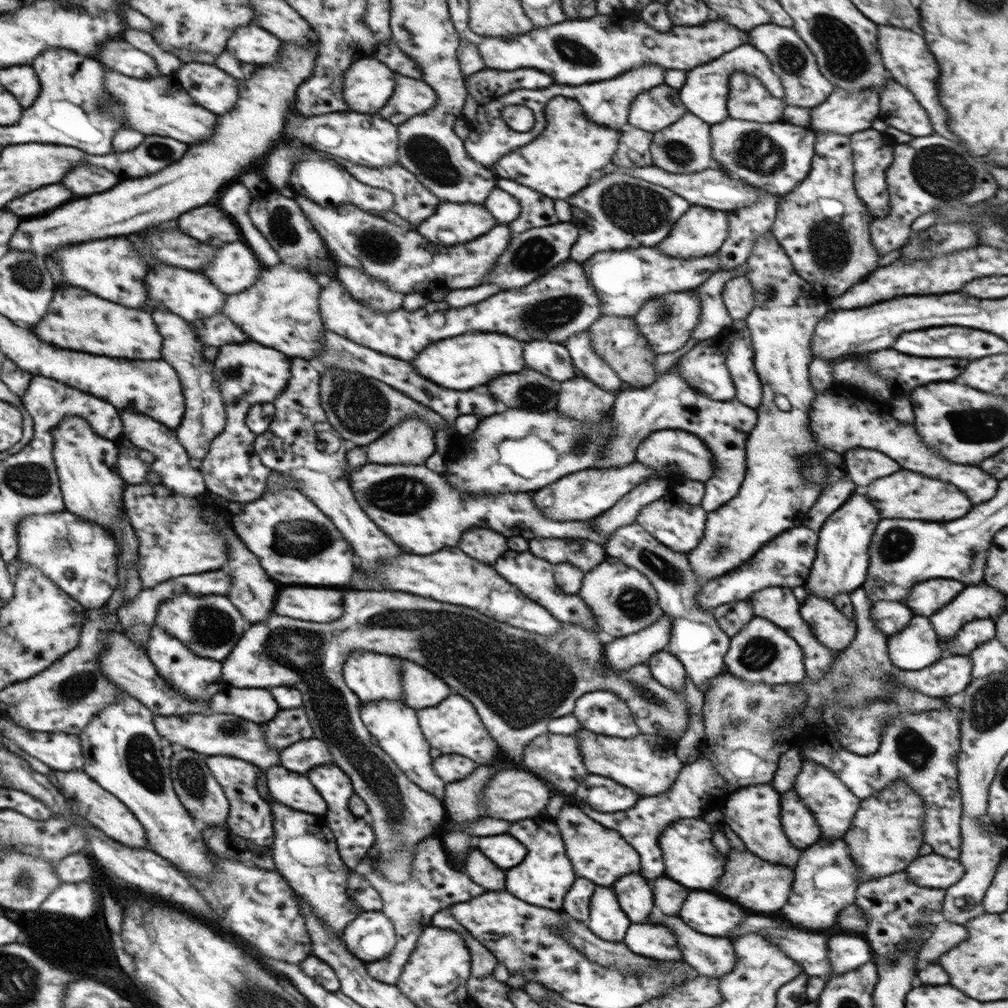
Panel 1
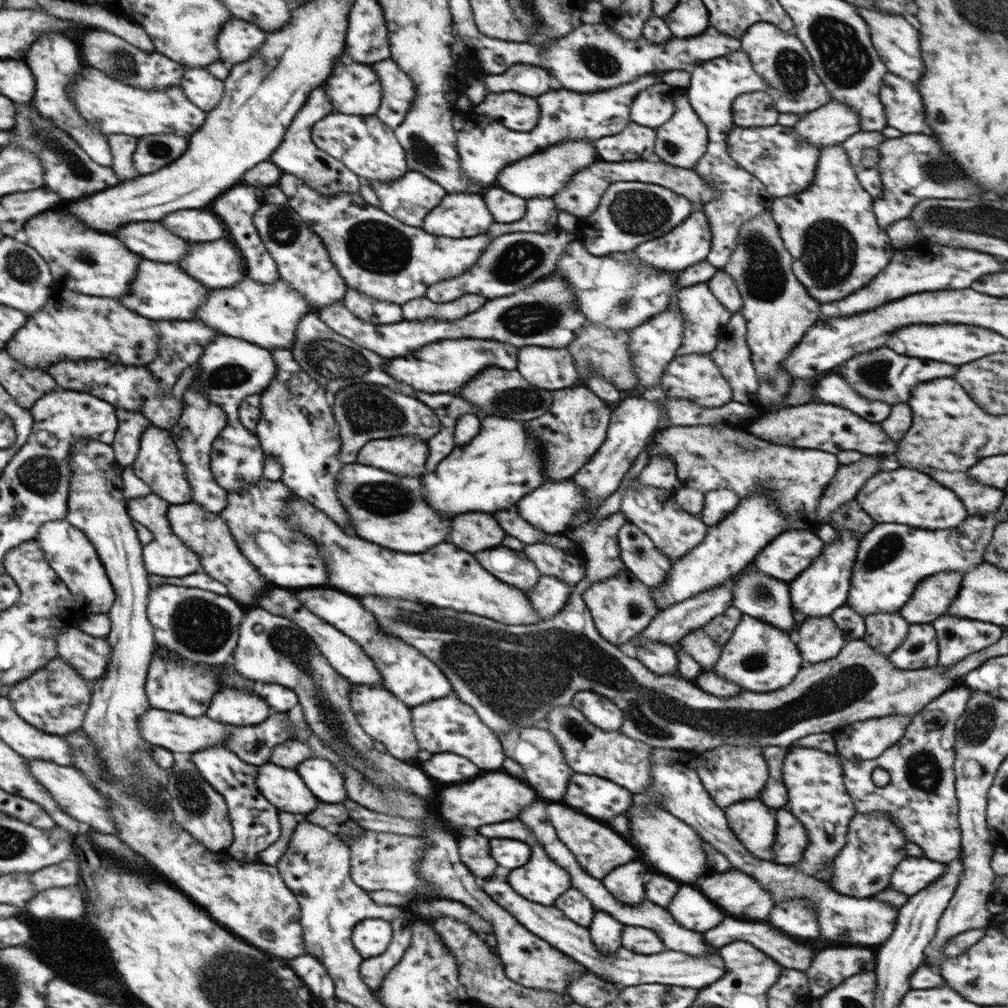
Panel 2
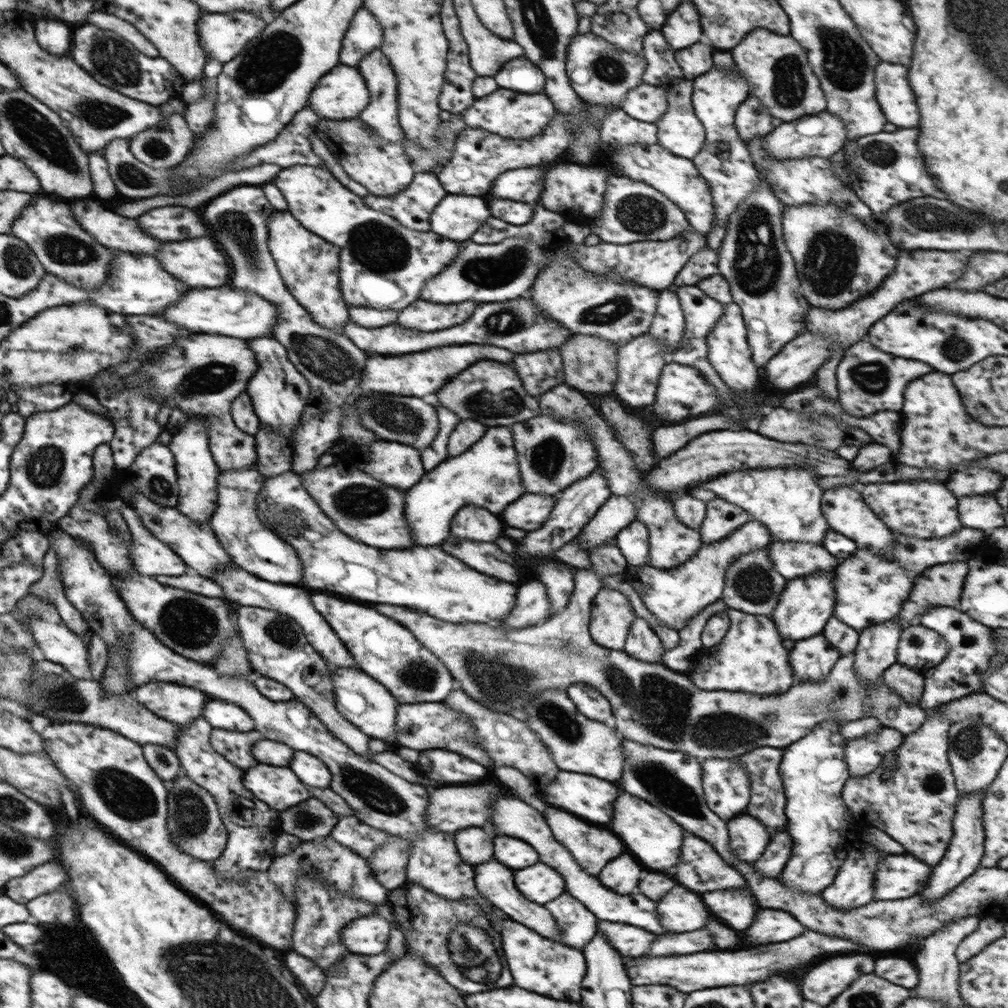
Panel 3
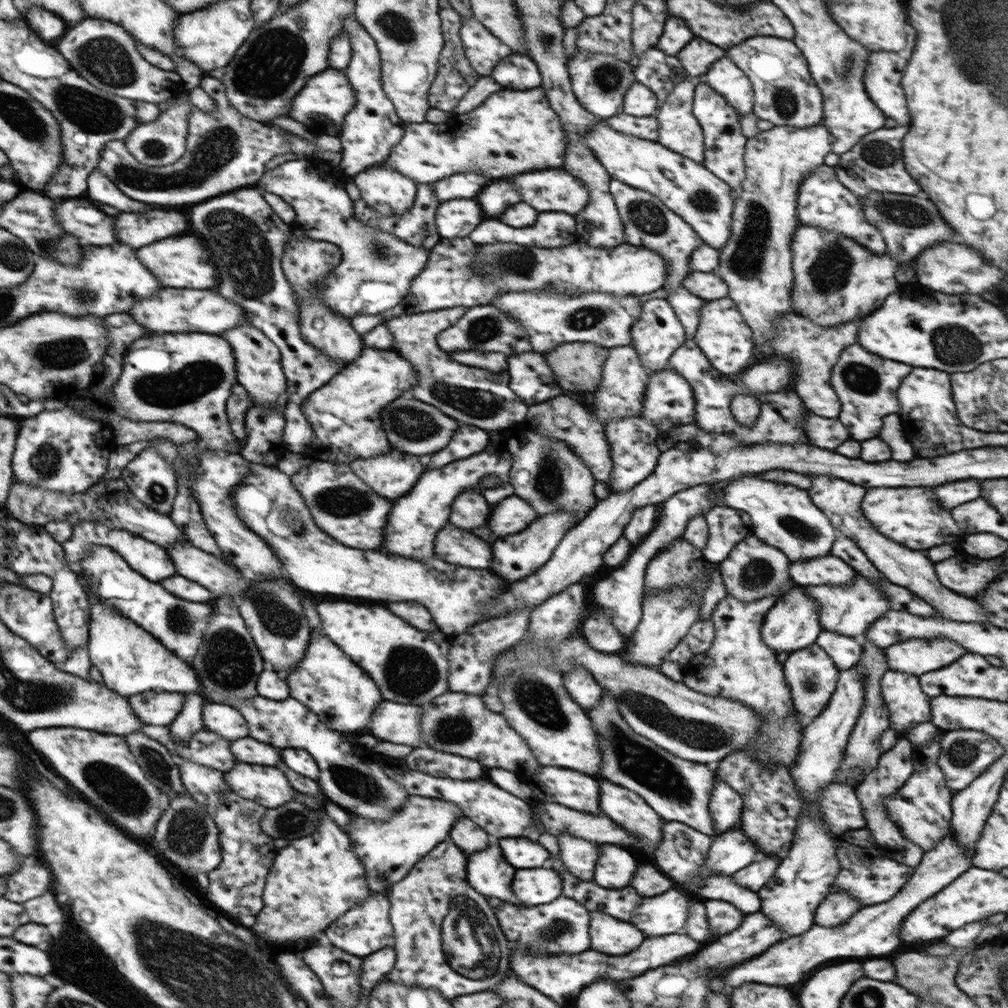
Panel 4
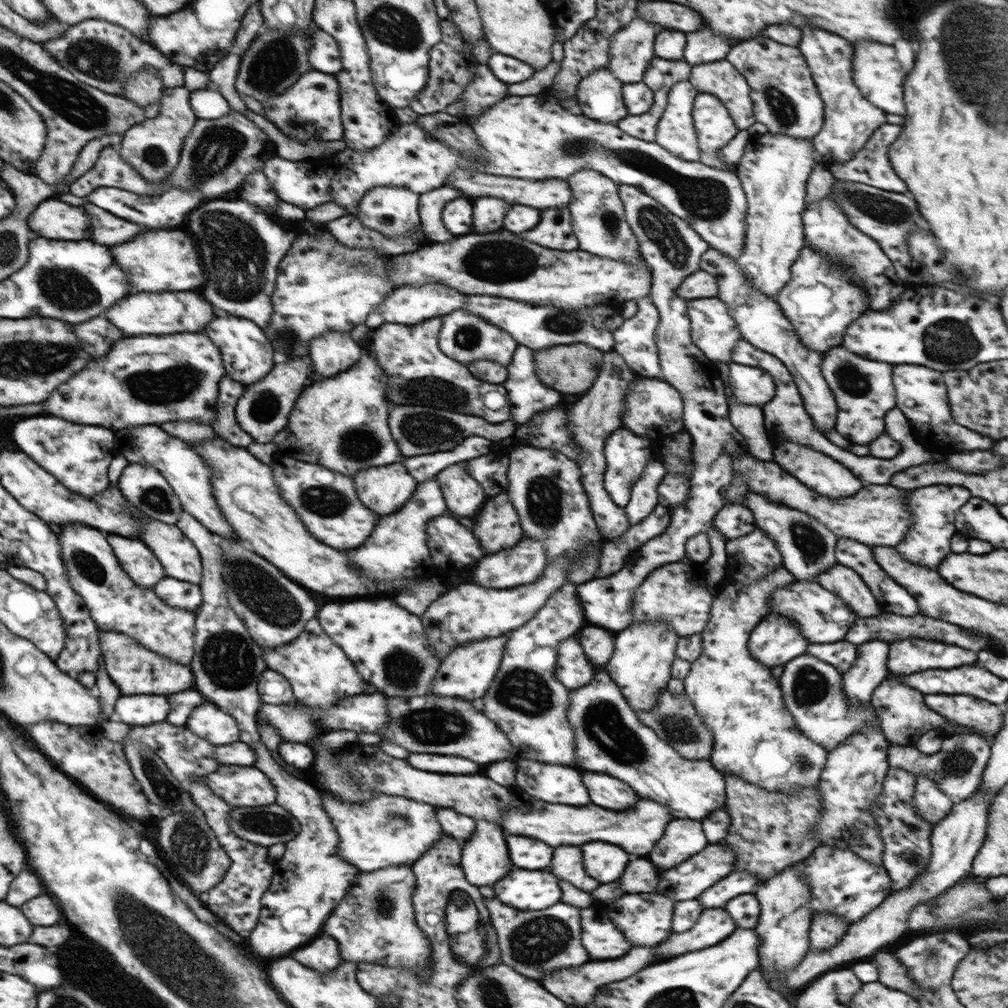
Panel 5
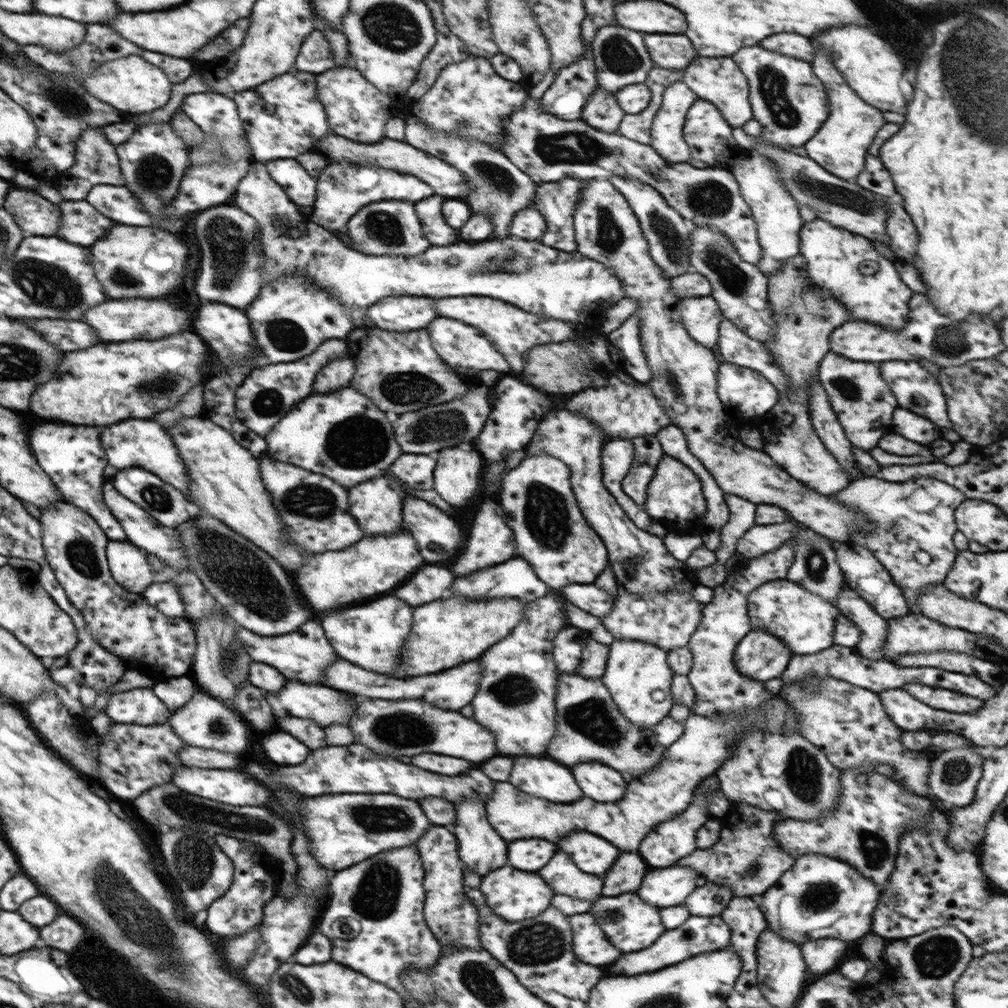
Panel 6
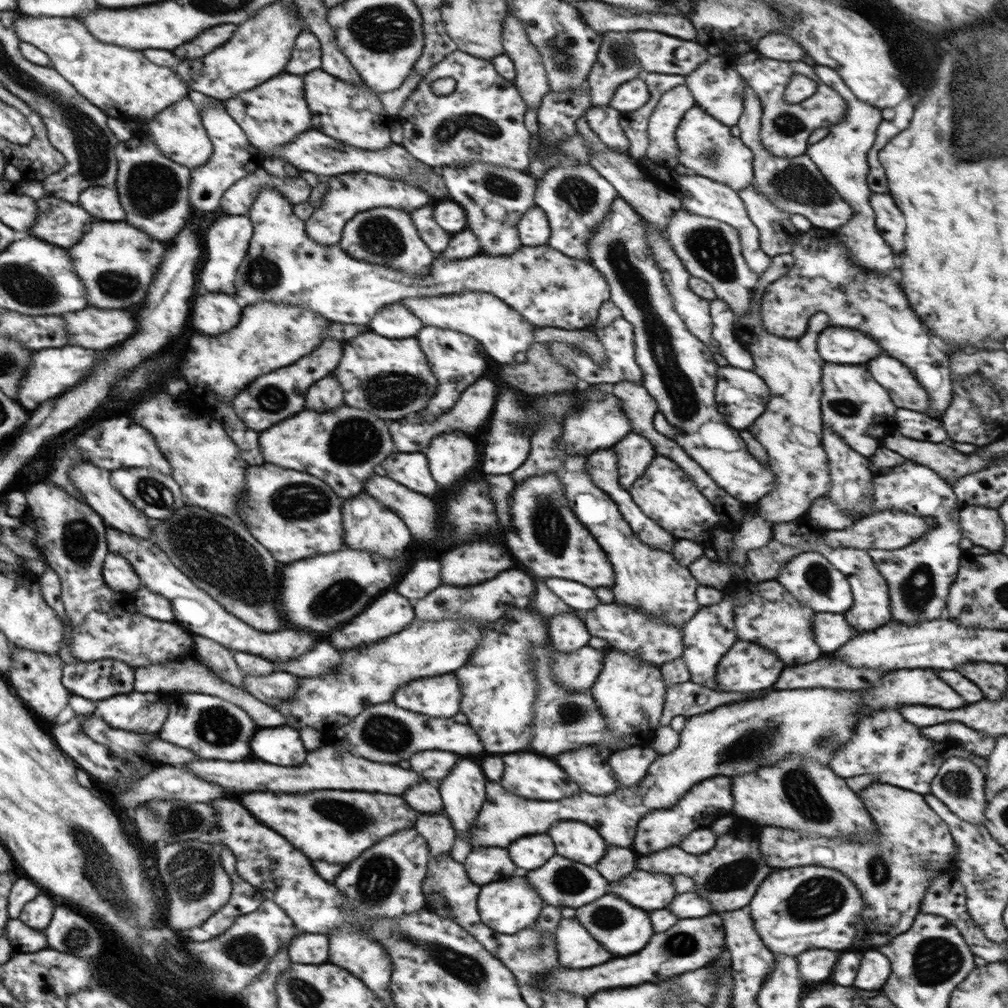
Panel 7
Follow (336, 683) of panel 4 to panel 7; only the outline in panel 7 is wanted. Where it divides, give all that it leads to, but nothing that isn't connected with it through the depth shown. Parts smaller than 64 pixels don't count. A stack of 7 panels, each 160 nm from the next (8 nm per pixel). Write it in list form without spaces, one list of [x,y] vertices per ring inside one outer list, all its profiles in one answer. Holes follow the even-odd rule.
[[[107,527],[107,544],[110,552],[124,556],[134,566],[136,574],[142,582],[142,586],[149,588],[152,592],[167,598],[172,605],[175,620],[180,622],[189,632],[205,636],[210,640],[219,642],[231,651],[245,652],[260,655],[266,660],[274,662],[292,660],[311,650],[320,641],[318,636],[312,632],[304,632],[299,628],[284,628],[280,631],[262,632],[253,629],[237,616],[224,610],[216,600],[212,600],[206,592],[202,592],[194,580],[182,574],[183,571],[175,566],[170,556],[164,553],[154,542],[148,539],[126,534],[124,531]]]

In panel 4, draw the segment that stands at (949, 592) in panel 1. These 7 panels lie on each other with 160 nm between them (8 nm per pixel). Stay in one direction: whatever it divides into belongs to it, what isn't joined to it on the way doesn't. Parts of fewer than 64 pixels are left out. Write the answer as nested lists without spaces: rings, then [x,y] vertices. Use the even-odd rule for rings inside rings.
[[[965,555],[946,558],[935,562],[935,572],[940,582],[956,594],[974,598],[982,594],[992,580],[996,580],[1003,571],[1004,556],[980,560]],[[992,566],[992,570],[990,570]]]

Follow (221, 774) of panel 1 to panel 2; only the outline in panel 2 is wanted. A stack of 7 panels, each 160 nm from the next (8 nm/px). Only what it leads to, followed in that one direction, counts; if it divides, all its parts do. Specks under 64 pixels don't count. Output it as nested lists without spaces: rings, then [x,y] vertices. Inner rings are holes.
[[[222,745],[191,753],[191,761],[226,801],[233,828],[233,843],[228,848],[229,855],[236,860],[260,862],[258,853],[274,844],[280,836],[280,821],[278,821],[279,810],[260,794],[256,786],[258,766],[240,760],[237,754]]]

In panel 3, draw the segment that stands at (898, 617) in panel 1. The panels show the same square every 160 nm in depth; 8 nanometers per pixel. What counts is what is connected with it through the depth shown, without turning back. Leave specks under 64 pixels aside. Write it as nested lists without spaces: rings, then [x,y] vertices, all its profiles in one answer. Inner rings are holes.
[[[893,619],[870,625],[859,632],[855,648],[855,673],[859,680],[873,684],[883,672],[897,662],[897,646],[902,626]]]

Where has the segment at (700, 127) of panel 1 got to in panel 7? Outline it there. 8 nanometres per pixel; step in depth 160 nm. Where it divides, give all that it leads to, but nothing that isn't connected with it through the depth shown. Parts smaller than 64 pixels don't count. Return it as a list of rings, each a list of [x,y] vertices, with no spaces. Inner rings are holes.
[[[680,84],[667,90],[654,107],[647,124],[647,158],[662,167],[674,168],[680,154],[675,132],[687,110],[696,106],[688,87]]]

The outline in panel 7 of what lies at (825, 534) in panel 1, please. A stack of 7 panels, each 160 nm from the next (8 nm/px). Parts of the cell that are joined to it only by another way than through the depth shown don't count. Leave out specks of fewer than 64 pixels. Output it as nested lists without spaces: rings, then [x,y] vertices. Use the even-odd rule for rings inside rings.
[[[737,640],[719,660],[715,682],[724,693],[752,693],[771,688],[784,668],[784,663],[763,646],[755,642]]]

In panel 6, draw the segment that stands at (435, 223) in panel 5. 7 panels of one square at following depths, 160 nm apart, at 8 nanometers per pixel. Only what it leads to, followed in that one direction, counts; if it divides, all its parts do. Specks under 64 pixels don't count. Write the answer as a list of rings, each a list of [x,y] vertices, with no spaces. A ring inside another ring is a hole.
[[[434,194],[414,205],[424,236],[432,246],[450,246],[459,241],[458,231],[450,228],[442,218],[440,208],[445,199],[443,196]]]

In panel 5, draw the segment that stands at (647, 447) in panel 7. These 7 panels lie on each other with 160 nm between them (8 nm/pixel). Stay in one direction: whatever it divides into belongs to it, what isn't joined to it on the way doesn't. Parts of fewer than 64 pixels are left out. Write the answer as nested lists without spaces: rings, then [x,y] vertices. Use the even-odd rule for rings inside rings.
[[[659,457],[647,462],[644,474],[634,484],[629,503],[625,507],[631,526],[641,523],[655,506],[659,505],[657,490],[665,475],[665,466],[660,462]]]

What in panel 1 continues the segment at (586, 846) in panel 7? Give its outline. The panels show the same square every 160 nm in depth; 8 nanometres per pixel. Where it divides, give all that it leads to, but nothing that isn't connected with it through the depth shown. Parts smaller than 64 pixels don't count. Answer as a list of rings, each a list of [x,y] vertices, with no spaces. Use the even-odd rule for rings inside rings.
[[[640,873],[625,874],[619,876],[611,887],[616,893],[620,909],[626,912],[631,924],[646,922],[654,906],[654,894],[644,877]]]

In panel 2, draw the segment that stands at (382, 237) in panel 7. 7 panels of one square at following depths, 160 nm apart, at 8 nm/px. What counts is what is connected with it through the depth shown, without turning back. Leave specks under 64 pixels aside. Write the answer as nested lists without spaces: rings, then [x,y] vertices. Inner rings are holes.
[[[332,112],[316,122],[311,137],[320,150],[342,162],[365,182],[392,182],[409,171],[405,150],[395,137],[394,129],[386,126],[376,115]]]

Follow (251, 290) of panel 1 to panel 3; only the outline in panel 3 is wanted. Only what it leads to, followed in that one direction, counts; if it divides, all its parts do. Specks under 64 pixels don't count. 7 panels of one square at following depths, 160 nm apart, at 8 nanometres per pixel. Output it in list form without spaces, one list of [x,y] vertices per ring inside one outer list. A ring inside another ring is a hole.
[[[220,286],[208,290],[190,290],[188,294],[184,294],[184,298],[180,298],[176,306],[172,308],[168,306],[168,310],[160,312],[158,316],[164,316],[168,322],[174,322],[176,326],[182,326],[184,330],[190,332],[218,334],[246,340],[273,336],[273,328],[277,321],[277,306],[257,294],[252,294],[249,290],[240,292],[228,286]]]

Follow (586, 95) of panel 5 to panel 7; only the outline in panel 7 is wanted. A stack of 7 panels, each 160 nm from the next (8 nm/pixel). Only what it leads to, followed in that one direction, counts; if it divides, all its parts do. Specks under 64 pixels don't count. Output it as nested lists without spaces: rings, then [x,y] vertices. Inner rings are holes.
[[[591,106],[585,114],[590,128],[598,138],[616,152],[629,150],[629,140],[620,126],[621,112],[608,106]]]

